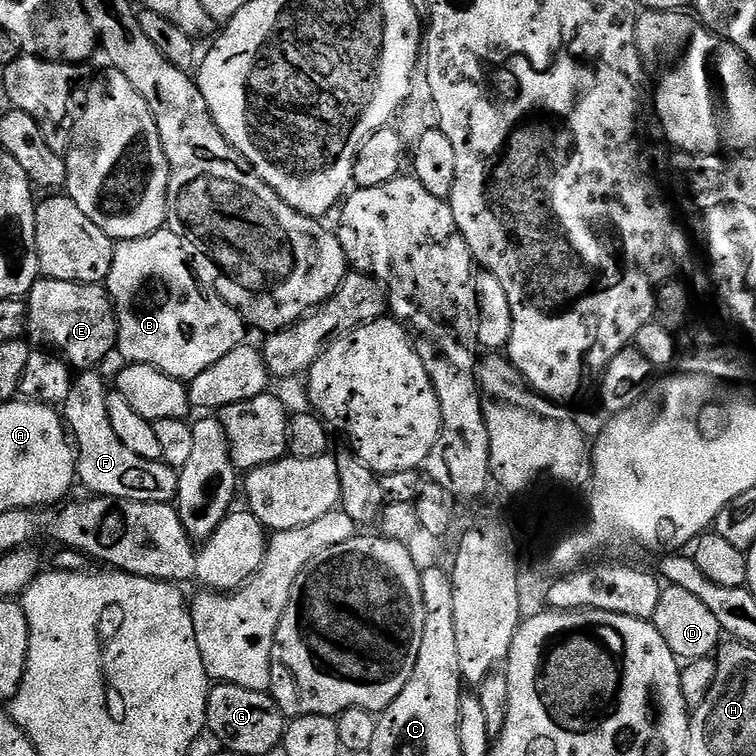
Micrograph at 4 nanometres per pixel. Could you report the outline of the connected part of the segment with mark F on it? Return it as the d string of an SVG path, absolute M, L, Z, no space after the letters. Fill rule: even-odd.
M84 370L72 381L70 394L62 405L62 419L74 441L76 454L76 475L79 483L89 488L89 493L96 496L113 496L119 500L130 502L150 502L151 504L172 504L178 494L178 482L180 473L177 469L164 463L163 460L151 460L150 458L138 458L131 450L122 446L118 434L114 434L114 426L110 426L110 412L108 410L109 385L104 385L104 380L99 376L99 371Z

